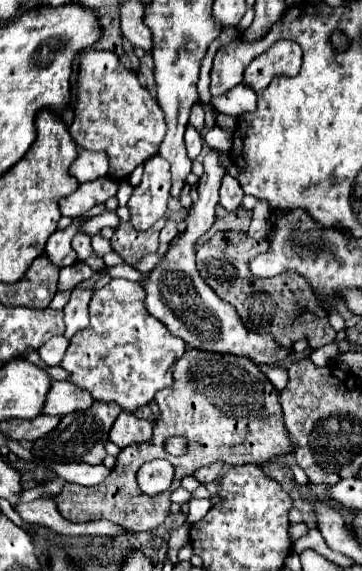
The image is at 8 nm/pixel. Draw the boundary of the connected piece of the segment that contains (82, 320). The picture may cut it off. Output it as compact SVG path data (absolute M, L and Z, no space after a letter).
M73 287L71 289L71 299L69 303L63 307L63 313L65 313L65 337L71 339L79 329L87 327L89 323L89 311L87 311L87 305L91 301L91 293L93 293L93 287Z

